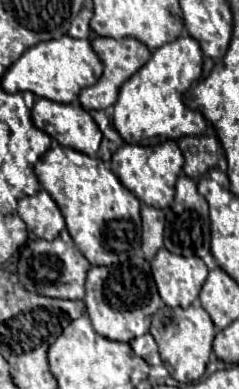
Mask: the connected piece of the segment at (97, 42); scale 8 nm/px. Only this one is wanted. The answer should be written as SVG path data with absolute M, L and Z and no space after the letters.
M95 38L93 40L93 50L97 52L97 56L101 58L103 62L103 76L97 80L95 86L87 86L79 92L79 102L85 110L107 110L109 106L115 104L117 96L119 96L119 88L121 84L131 78L131 74L135 74L135 70L139 70L139 66L143 66L143 62L147 62L147 58L151 56L149 54L149 48L135 40L135 38L121 38L121 40L115 40L115 38Z

